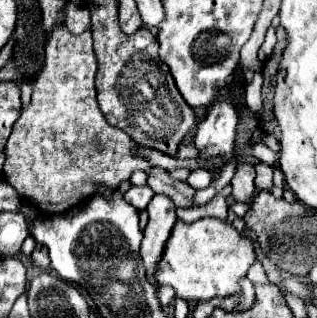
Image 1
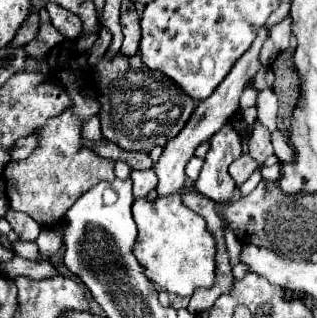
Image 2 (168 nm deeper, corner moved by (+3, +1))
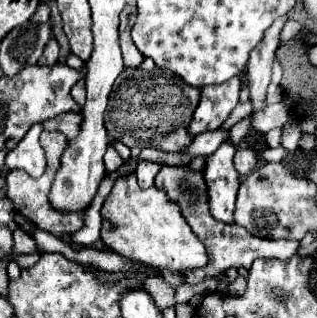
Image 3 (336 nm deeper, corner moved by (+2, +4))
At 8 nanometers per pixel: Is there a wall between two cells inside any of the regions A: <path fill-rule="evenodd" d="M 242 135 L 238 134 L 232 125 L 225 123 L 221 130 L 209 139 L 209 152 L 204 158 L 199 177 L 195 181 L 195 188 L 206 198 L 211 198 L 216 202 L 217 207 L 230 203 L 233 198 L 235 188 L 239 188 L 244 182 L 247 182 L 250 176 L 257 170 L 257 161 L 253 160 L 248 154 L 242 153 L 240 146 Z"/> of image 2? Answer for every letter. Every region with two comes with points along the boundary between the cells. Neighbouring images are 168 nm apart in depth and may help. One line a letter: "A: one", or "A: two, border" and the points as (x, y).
A: two, border (241, 152), (227, 168), (230, 177), (236, 185)

